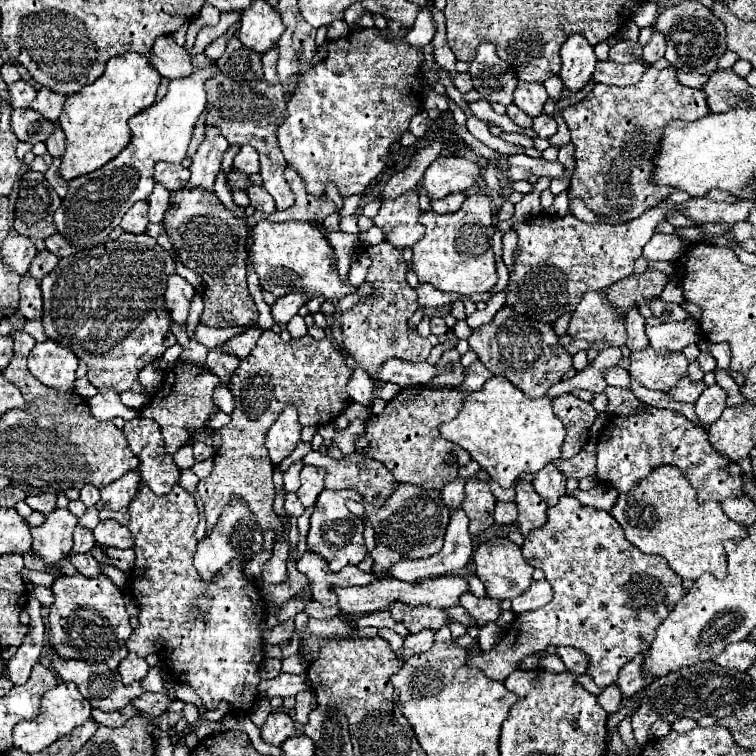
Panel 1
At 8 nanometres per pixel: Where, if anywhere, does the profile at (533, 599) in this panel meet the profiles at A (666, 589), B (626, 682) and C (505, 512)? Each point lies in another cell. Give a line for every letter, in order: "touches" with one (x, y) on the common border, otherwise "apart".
A: touches (546, 603)
B: apart
C: apart

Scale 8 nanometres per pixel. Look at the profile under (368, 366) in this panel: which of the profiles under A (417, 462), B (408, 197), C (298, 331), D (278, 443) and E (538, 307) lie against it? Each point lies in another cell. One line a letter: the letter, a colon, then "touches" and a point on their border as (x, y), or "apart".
A: apart
B: touches (393, 245)
C: apart
D: apart
E: apart

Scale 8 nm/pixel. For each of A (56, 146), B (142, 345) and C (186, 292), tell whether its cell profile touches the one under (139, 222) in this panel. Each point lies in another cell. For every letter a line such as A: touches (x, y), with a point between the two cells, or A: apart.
A: apart
B: touches (133, 233)
C: apart

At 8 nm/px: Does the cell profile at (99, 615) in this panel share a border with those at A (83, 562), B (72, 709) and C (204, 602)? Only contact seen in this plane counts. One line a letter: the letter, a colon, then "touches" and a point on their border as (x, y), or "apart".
A: touches (87, 576)
B: apart
C: touches (127, 640)

